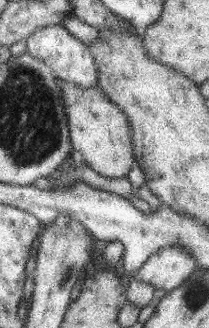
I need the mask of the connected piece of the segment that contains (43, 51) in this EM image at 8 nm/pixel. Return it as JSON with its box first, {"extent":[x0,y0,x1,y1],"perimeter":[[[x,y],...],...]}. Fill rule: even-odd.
{"extent":[25,25,96,89],"perimeter":[[[61,25],[41,27],[30,34],[25,42],[28,54],[44,62],[44,65],[50,68],[55,78],[66,83],[72,83],[72,85],[78,85],[82,89],[96,87],[96,66],[94,66],[90,51],[81,41],[70,35],[66,28]]]}

